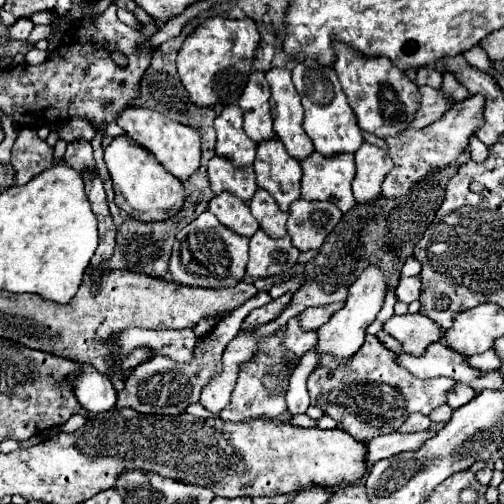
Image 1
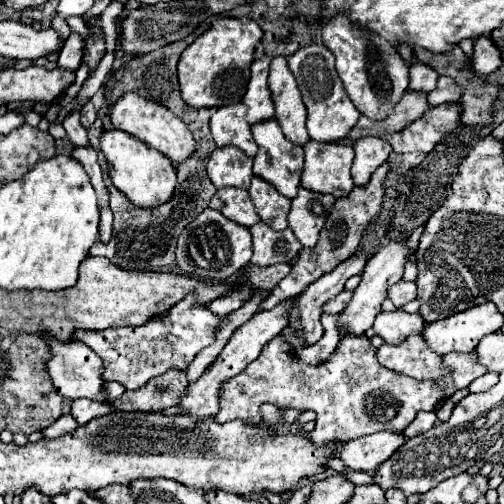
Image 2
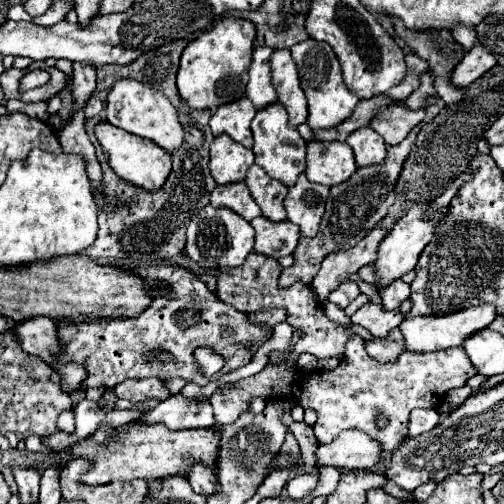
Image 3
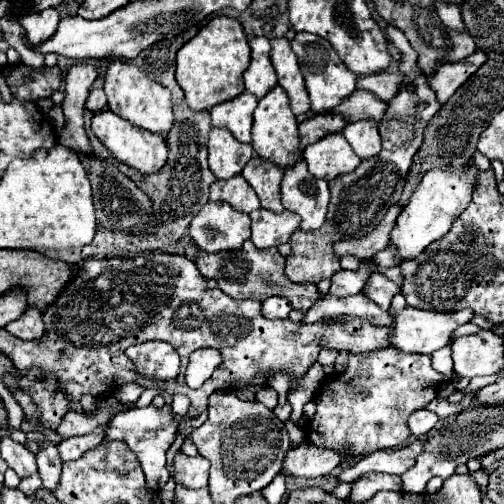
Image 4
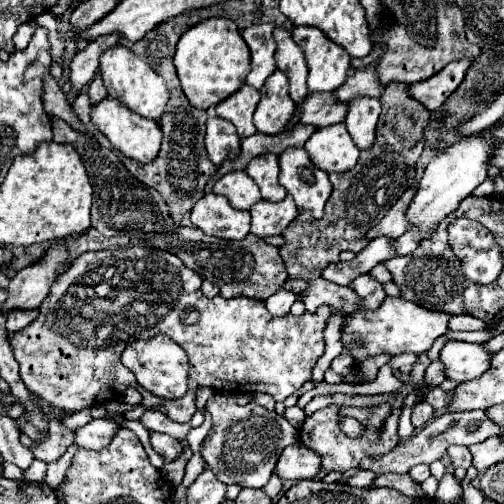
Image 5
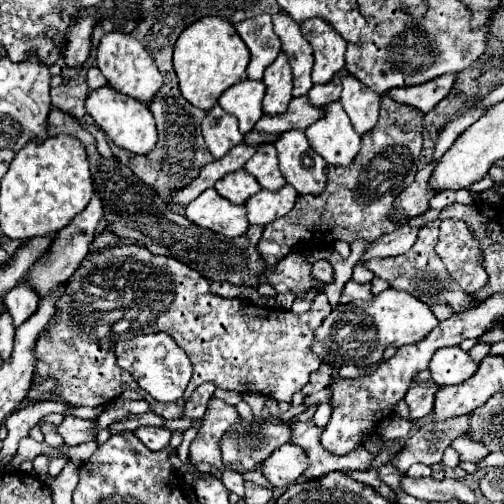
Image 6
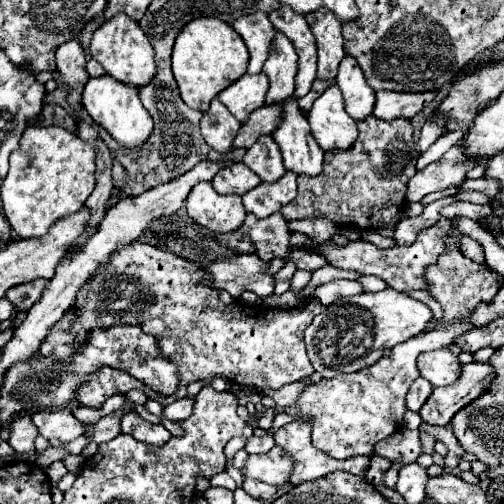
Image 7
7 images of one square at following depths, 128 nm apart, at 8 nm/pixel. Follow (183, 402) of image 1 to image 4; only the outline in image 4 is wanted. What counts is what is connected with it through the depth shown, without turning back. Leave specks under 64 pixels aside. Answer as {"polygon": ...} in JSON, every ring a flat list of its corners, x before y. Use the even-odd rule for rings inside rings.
{"polygon":[[122,384,118,390,116,390,116,396,122,404,132,404,140,398,140,394,144,392,144,388,140,384]]}

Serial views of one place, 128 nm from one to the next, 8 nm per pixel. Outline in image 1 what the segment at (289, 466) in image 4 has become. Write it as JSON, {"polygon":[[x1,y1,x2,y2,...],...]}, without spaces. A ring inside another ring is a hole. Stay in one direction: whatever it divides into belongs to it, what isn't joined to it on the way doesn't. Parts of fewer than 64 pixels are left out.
{"polygon":[[424,430,424,432,416,432,416,434,400,434,400,432,392,432,386,436,376,436,368,442,368,462,374,464,378,460,396,456,400,452,414,452,416,448,422,448,424,440,432,438,436,432,434,430]]}

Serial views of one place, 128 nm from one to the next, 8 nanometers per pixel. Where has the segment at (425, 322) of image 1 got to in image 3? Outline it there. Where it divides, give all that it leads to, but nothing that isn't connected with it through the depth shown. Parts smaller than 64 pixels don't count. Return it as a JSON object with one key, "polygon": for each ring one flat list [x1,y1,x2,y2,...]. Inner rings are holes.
{"polygon":[[368,302,368,304,362,306,350,320,352,320,352,324,364,326,368,332,372,332,372,336,382,338,382,336,388,336,388,332,390,332,392,328,398,328,404,318,406,318,406,316,400,312,400,308,386,312,382,304]]}

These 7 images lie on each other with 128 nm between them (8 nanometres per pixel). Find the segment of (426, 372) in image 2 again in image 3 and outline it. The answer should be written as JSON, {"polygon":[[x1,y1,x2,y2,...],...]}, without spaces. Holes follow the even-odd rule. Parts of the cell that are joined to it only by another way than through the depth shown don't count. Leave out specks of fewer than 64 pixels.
{"polygon":[[396,328,386,338,372,338,366,342,366,352,378,362,392,362,396,356,400,356,400,352,406,352,404,336]]}

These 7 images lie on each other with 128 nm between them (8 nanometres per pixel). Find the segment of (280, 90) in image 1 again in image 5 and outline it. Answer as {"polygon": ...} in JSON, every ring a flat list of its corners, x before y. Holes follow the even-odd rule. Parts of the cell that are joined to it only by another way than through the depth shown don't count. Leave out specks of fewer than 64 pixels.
{"polygon":[[274,28,272,32,276,40,276,68,282,70,290,82,290,98,300,104,308,96,306,78,308,68,304,60,304,52,298,48,298,44,292,40,292,34,284,28]]}

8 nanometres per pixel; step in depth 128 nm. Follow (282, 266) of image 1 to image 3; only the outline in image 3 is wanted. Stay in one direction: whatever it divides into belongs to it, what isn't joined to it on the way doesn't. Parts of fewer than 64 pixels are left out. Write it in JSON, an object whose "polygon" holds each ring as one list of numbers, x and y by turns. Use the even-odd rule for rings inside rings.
{"polygon":[[258,216,250,224,256,230,254,250,256,250,256,254,262,254,262,256,272,256,276,260,284,258,294,252,298,240,300,240,298,228,288,220,268,222,268,218]]}

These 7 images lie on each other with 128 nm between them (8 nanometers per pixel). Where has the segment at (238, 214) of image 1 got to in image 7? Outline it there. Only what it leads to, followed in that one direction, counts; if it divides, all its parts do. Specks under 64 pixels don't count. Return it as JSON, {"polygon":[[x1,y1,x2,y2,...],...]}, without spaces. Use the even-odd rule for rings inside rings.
{"polygon":[[242,162,226,166,212,180,212,186,218,194,238,194,238,196,244,196,248,190,256,188,258,184,260,178]]}

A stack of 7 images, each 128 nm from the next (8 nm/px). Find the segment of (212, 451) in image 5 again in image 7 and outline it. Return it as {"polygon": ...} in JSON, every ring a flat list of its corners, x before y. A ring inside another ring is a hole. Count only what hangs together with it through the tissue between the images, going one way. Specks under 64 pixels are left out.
{"polygon":[[270,434,266,436,250,436,246,440,246,446,244,450,248,454,264,454,264,452,270,452,274,448,274,438]]}

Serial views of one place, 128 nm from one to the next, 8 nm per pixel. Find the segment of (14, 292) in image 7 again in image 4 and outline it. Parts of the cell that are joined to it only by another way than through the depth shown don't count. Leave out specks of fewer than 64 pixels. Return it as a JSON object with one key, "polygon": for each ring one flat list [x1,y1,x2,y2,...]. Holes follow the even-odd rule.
{"polygon":[[26,308,24,314,10,322,6,328,12,336,20,338,20,340,36,340,40,336,44,336,44,322,42,322,42,310,38,308]]}

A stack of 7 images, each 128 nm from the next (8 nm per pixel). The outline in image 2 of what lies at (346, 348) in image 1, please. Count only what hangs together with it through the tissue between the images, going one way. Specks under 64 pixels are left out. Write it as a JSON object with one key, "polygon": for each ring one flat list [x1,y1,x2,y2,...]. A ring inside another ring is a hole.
{"polygon":[[390,242,386,248,378,250,378,254,374,254,368,260,368,264,366,264,366,268,362,272,362,280,360,280,358,288,354,290,354,296,348,302,348,306,342,310,342,314,340,314,338,322,336,322,336,328,344,330,350,336,362,336,368,328,372,328,372,322,380,314,380,306,388,296,388,288,392,284,396,284,398,280,402,280,406,262,408,262,406,242]]}

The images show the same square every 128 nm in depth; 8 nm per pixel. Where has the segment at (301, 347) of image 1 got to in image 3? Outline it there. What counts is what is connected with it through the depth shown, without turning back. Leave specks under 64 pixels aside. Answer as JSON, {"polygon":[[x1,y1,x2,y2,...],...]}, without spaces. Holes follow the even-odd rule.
{"polygon":[[376,226,366,238,362,238,354,248,346,250,346,252,334,252,330,254,324,262,320,272,316,274,316,278,312,280,310,288,312,294,316,296,316,300,320,300,320,304,326,302,328,294,338,288,342,282,346,282,352,274,356,274,362,266,372,264,376,260,376,252,378,252,378,244,382,242,382,238,386,236,386,230,382,230,380,226]]}

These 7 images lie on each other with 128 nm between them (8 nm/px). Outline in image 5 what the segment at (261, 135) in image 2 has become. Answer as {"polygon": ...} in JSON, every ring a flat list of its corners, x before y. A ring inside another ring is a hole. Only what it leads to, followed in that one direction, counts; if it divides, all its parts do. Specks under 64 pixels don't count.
{"polygon":[[276,70,262,86,260,94,262,100,254,112,256,130,266,136,276,136,284,132,296,110,296,104,288,96,288,78,284,76,284,72]]}

